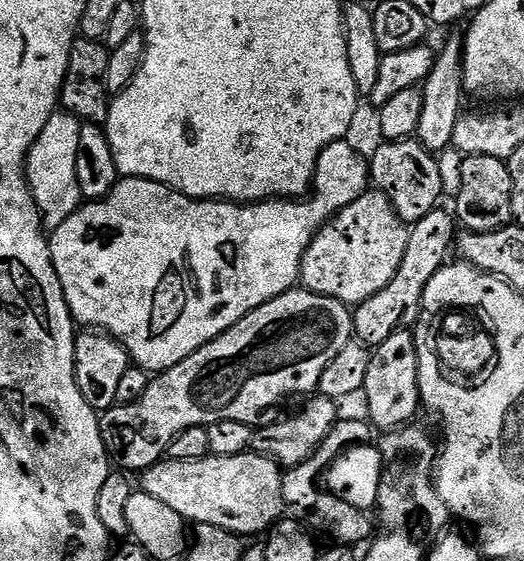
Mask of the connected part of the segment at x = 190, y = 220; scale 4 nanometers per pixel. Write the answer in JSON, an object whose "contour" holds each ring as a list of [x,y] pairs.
{"contour":[[[349,141],[332,143],[323,149],[323,153],[317,162],[317,168],[313,174],[313,188],[308,197],[294,197],[292,199],[267,199],[256,203],[239,204],[232,201],[218,201],[215,199],[193,199],[190,195],[184,195],[173,187],[168,187],[157,182],[156,179],[135,179],[125,177],[118,181],[110,195],[105,199],[86,202],[78,207],[63,225],[52,228],[48,236],[51,249],[51,261],[55,265],[55,273],[59,277],[59,285],[65,294],[65,300],[69,306],[69,312],[73,314],[82,328],[96,329],[98,332],[113,336],[124,345],[130,360],[136,366],[142,367],[150,373],[160,373],[179,365],[191,353],[195,353],[203,345],[207,345],[215,337],[222,335],[227,329],[231,329],[247,313],[259,309],[267,301],[279,297],[285,291],[294,290],[301,274],[301,262],[307,245],[317,235],[317,231],[328,219],[332,219],[338,211],[342,211],[351,201],[355,201],[364,191],[370,190],[371,176],[366,156],[361,156]]]}

